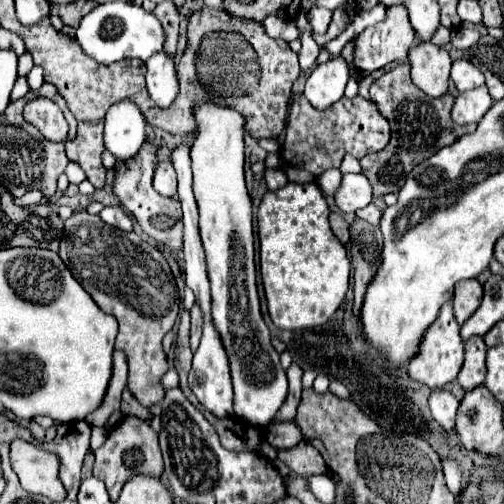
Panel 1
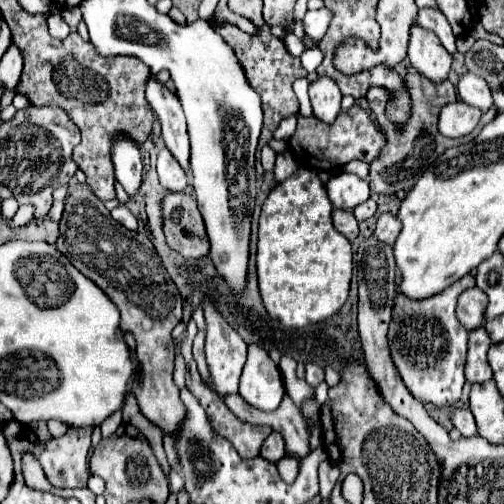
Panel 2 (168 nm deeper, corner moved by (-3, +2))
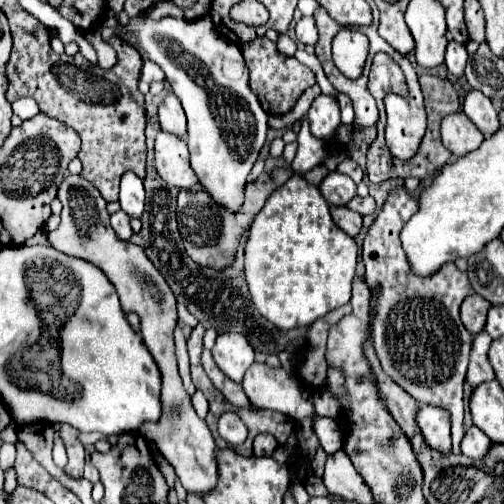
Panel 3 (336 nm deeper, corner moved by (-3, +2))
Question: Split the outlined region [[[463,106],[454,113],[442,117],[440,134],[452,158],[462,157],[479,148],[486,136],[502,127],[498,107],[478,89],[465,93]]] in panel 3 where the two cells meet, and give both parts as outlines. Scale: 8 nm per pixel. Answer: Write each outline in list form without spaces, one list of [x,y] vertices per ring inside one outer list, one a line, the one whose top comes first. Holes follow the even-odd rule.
[[[473,89],[465,95],[461,109],[466,113],[466,117],[473,121],[485,137],[497,132],[499,127],[502,127],[498,107],[478,89]]]
[[[462,109],[442,117],[440,123],[442,143],[450,149],[452,158],[462,157],[479,148],[485,136]]]

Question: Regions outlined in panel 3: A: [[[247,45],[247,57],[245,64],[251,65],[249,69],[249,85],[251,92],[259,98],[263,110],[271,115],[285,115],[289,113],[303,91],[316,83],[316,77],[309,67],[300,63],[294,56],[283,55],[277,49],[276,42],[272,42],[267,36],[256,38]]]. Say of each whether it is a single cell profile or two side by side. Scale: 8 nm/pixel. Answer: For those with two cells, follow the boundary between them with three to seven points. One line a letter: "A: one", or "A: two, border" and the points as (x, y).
A: one

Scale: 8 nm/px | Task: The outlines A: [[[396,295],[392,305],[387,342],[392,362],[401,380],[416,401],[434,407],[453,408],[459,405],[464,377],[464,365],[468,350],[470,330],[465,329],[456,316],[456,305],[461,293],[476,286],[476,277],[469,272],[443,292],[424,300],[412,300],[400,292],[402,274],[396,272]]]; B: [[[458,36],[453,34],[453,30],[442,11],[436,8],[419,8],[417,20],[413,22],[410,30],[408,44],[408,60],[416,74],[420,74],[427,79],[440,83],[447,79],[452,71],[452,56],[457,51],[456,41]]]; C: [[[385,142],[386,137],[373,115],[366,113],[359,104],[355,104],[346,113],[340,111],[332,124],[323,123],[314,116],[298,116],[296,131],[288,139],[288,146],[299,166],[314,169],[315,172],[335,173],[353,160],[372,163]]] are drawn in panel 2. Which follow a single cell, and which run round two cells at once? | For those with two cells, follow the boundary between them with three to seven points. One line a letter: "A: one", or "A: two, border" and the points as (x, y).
A: one
B: two, border (417, 19), (420, 25), (429, 28), (438, 37), (442, 47), (451, 56)
C: one

